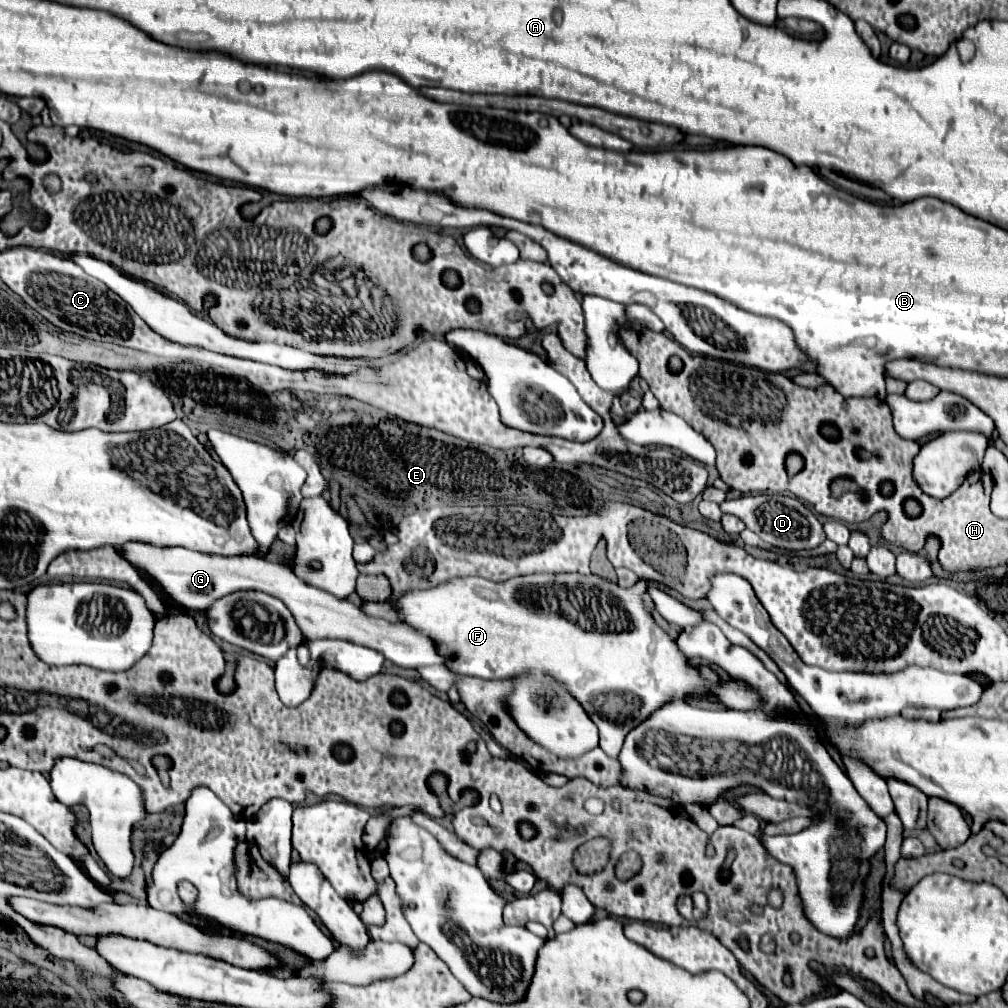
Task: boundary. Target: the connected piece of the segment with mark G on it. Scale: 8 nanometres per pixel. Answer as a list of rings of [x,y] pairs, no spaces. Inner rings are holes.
[[[127,543],[123,547],[123,557],[135,565],[137,569],[151,575],[169,595],[173,601],[187,609],[203,611],[215,599],[235,593],[235,591],[263,591],[271,593],[273,597],[281,599],[287,609],[295,615],[297,625],[305,633],[307,639],[345,639],[355,641],[357,645],[367,645],[385,655],[391,663],[417,669],[423,665],[443,665],[443,657],[437,655],[435,643],[403,623],[389,623],[379,617],[367,617],[359,603],[351,599],[339,599],[323,589],[307,585],[295,577],[291,569],[279,563],[271,563],[267,559],[257,557],[217,557],[217,555],[203,555],[189,549],[159,549],[145,543]]]

